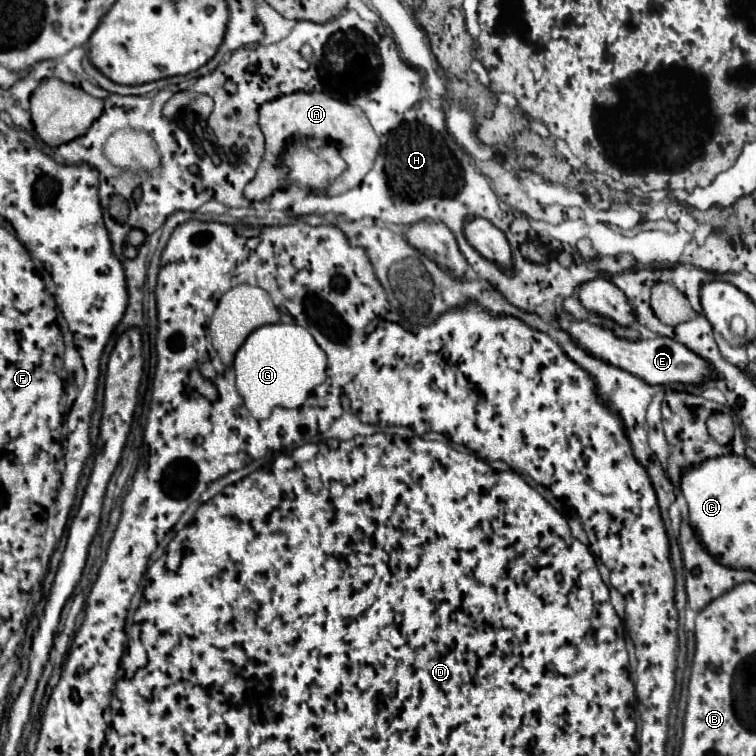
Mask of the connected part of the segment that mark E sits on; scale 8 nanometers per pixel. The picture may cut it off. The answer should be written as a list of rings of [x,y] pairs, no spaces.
[[[558,312],[556,322],[558,326],[588,354],[592,354],[594,358],[600,358],[612,366],[618,366],[638,378],[642,378],[648,384],[700,384],[704,378],[710,376],[710,366],[706,360],[702,360],[700,356],[696,356],[694,352],[690,352],[686,346],[682,346],[680,342],[672,340],[672,338],[664,338],[664,336],[656,336],[650,340],[630,340],[630,338],[620,338],[614,334],[614,330],[592,324],[588,320],[566,320],[564,316],[568,316],[566,312]]]

